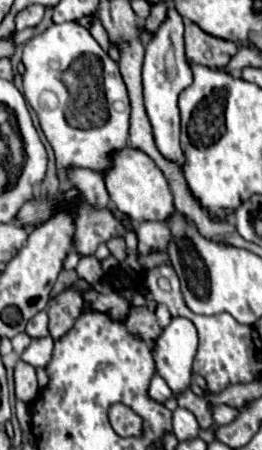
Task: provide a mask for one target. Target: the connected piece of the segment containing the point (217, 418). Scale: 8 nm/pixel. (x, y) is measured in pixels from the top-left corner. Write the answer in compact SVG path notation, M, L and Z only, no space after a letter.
M214 406L214 422L216 426L224 426L224 424L232 424L238 418L238 408L230 408L230 406Z

